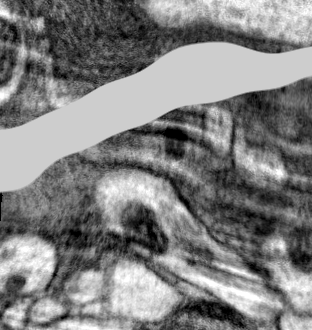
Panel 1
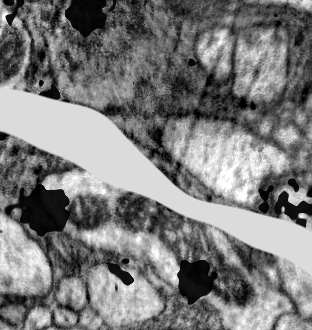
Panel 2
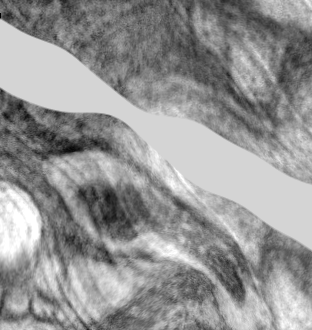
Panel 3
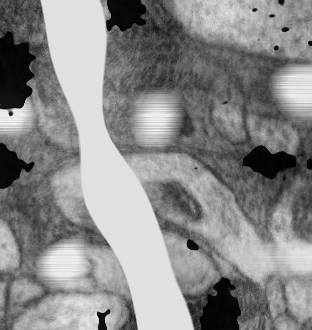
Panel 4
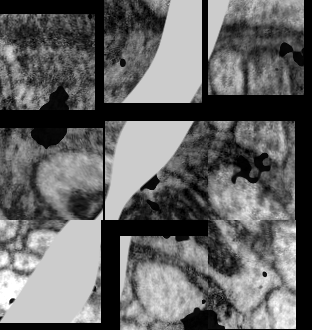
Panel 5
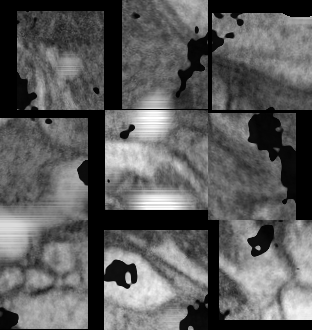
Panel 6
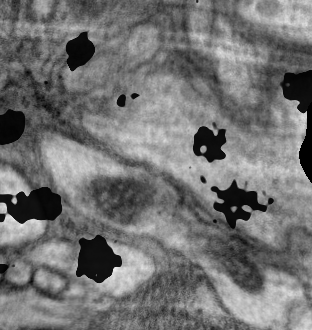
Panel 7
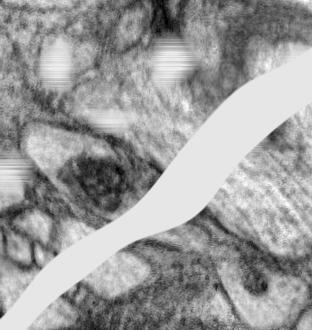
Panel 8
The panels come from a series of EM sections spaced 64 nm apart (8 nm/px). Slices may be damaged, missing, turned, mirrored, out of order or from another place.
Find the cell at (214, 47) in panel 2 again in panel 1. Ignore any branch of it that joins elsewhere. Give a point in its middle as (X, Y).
(219, 123)

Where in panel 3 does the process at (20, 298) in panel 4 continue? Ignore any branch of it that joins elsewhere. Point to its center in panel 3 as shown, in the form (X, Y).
(45, 310)

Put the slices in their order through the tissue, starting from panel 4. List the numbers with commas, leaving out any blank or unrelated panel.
4, 1, 6, 5, 2, 3, 7, 8

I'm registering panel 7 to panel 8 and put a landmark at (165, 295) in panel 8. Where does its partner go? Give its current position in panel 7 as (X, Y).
(160, 288)

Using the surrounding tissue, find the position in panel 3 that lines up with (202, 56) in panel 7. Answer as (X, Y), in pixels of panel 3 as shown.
(209, 40)

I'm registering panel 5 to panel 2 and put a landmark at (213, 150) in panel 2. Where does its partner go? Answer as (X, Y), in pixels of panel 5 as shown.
(213, 174)

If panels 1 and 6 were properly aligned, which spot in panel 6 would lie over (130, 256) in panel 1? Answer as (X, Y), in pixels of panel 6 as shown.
(125, 244)

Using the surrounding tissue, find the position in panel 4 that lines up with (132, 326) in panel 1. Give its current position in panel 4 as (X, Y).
(119, 302)

